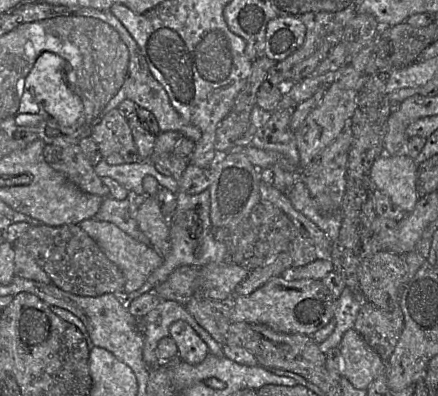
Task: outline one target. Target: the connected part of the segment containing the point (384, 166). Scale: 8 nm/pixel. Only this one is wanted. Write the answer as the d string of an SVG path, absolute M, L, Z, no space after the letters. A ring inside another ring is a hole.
M385 152L371 166L370 178L375 188L387 195L405 214L415 208L419 199L417 166L410 156L390 156Z

